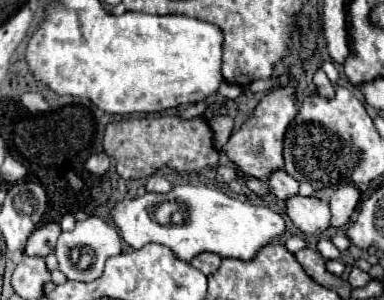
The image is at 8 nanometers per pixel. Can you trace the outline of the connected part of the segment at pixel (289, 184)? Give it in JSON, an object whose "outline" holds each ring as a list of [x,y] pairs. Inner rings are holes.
{"outline":[[[284,170],[274,172],[268,184],[272,192],[276,190],[276,198],[282,202],[288,202],[288,196],[298,196],[298,182],[292,176],[288,176]]]}

